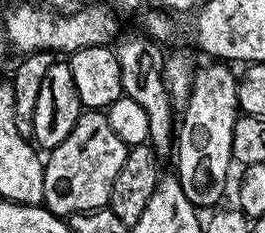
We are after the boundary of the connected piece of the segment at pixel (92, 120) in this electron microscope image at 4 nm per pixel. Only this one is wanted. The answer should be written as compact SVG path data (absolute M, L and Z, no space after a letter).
M87 109L80 114L77 125L61 141L61 145L50 148L46 156L43 176L45 193L43 203L47 210L60 217L70 217L82 211L96 211L99 207L110 204L113 193L113 181L125 165L127 144L113 133L106 114L99 109Z

